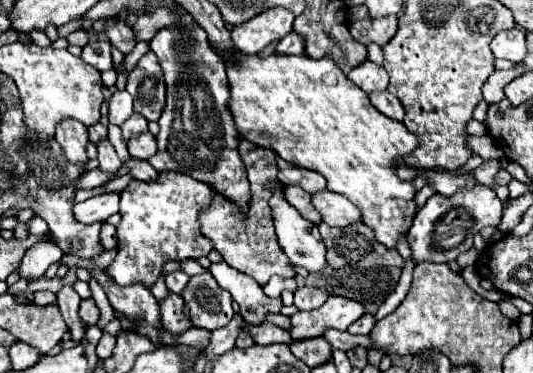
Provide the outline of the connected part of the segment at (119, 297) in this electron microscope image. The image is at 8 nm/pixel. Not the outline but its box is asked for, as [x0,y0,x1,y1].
[88,269,160,347]

